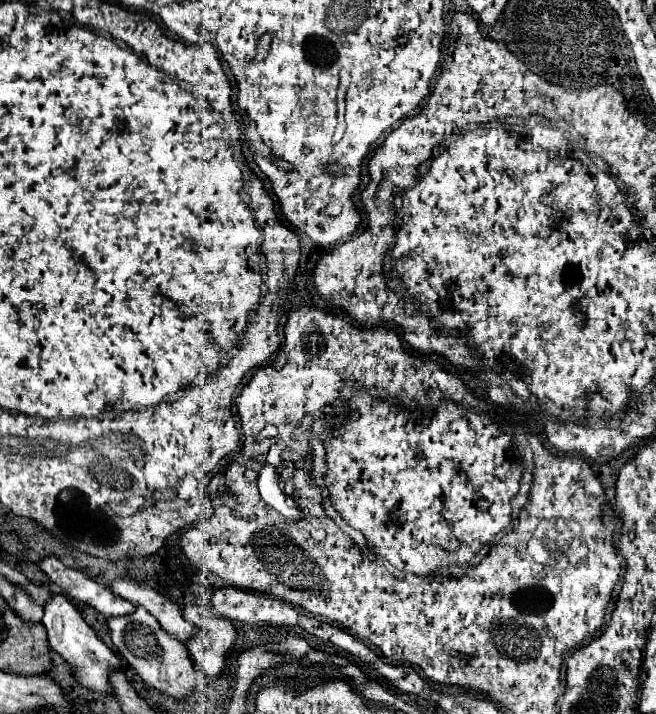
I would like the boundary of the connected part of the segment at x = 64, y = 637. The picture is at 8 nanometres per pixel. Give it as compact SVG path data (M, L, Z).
M52 595L46 601L42 625L46 627L50 647L72 665L74 677L78 679L80 685L100 693L112 693L112 687L108 683L108 671L114 667L120 667L120 659L96 637L96 633L84 623L80 613L64 595Z

